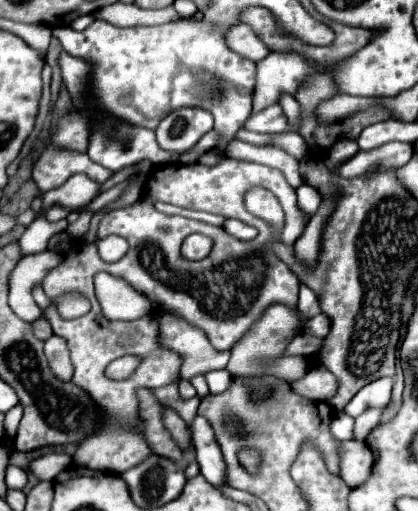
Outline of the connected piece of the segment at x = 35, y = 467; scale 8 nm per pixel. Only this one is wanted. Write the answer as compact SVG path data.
M48 452L32 460L28 472L34 474L38 480L54 480L54 476L64 468L68 468L70 464L72 464L72 456L68 456L66 452Z

